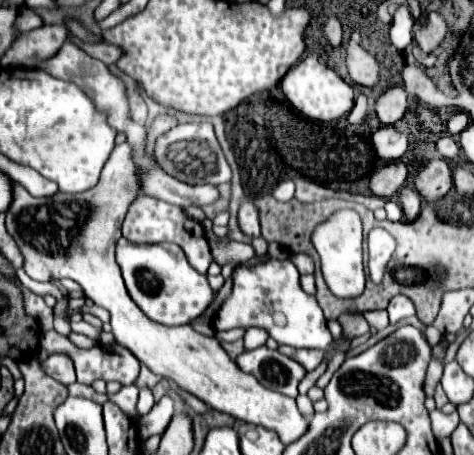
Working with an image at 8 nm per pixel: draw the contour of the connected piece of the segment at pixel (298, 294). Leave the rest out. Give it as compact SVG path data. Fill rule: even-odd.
M271 258L265 264L257 264L255 268L237 266L233 272L233 294L229 302L221 306L215 314L213 326L217 332L231 328L249 328L259 326L269 332L279 344L287 344L291 348L315 348L327 350L333 342L333 336L327 328L325 316L317 304L317 300L305 294L299 286L299 272L289 260Z

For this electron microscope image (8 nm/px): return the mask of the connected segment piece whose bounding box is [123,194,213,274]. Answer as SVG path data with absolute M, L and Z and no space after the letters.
M141 194L141 198L137 198L137 202L133 202L133 206L129 208L129 214L123 222L123 236L133 244L175 242L187 254L189 264L201 274L207 274L207 268L213 262L211 246L205 238L205 230L203 230L201 222L189 218L183 208L179 208L175 204L169 204L169 202L163 202L163 200L157 200L157 198L147 196L147 194Z

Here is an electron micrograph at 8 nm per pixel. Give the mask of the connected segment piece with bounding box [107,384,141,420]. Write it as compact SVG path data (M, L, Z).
M129 384L129 386L123 386L117 394L107 394L107 396L109 396L109 400L111 400L113 404L121 406L121 410L123 410L125 414L129 414L133 420L139 420L139 418L141 418L141 414L137 412L137 396L139 396L137 386Z

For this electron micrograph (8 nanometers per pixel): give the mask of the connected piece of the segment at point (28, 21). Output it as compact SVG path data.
M21 8L19 18L17 18L17 30L19 32L29 32L29 30L35 30L35 28L41 28L41 26L43 26L43 18L35 10Z

